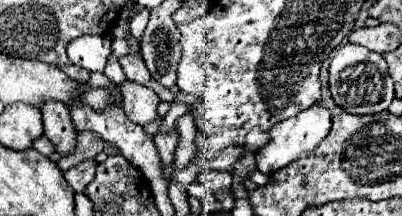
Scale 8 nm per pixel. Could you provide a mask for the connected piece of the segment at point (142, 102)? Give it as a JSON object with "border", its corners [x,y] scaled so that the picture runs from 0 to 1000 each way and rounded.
{"border":[[[308,375],[299,394],[303,421],[303,505],[318,532],[323,560],[338,560],[343,579],[363,579],[373,560],[383,560],[388,532],[388,495],[398,477],[398,458],[388,449],[388,431],[348,384],[333,375]]]}

